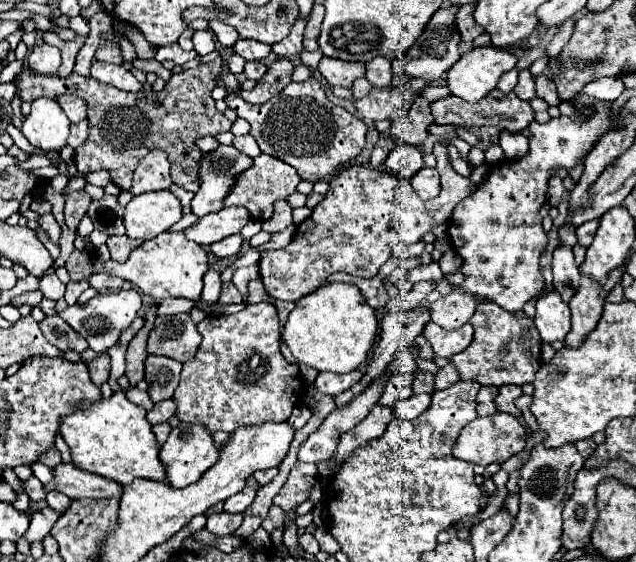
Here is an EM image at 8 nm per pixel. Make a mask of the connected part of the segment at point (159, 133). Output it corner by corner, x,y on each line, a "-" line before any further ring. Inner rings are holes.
215,59
211,63
201,63
195,69
185,69
181,73
173,73
173,77
167,81
165,89
161,93
155,93
151,97
149,91
139,91
139,93
127,93
119,91
111,85
103,85
93,77
83,77
77,73
71,73
67,79
61,79
57,75
35,75
29,69
23,69
17,75
17,89
21,91
23,101
35,101
37,97
51,97
57,99
59,95
77,95
87,103
87,121
89,121
89,137
87,141
75,151
75,167
79,171
99,171
99,169
109,169
113,175
113,183
125,191
131,189
133,183
133,171
139,165
139,161
151,151
151,149
165,149
171,161
171,179
175,185
187,189
187,191
197,191
197,171
199,171
199,161
203,159
203,151
197,147
197,139
205,135
219,135
231,129
231,121
215,109
211,91
219,85
219,75
223,73
223,61
-
155,99
161,101
161,105
155,105

